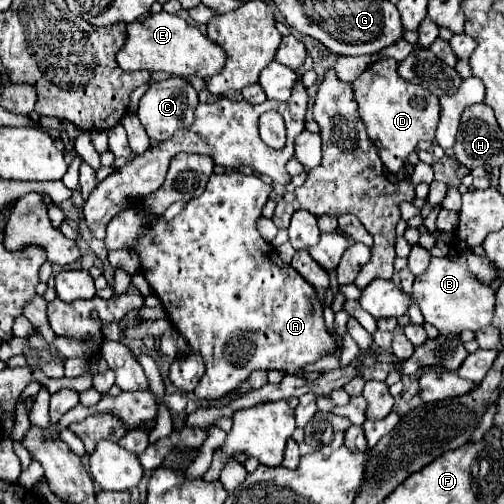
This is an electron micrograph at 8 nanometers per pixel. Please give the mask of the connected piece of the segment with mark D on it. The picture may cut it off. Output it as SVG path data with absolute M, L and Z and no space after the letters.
M382 59L364 71L354 81L354 95L368 135L376 141L388 171L398 173L404 167L406 157L416 149L420 141L434 141L436 123L440 119L438 97L420 85L400 79L396 59Z

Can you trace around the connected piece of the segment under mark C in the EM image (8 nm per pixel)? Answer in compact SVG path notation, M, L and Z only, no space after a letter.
M170 77L158 83L152 83L144 97L140 99L138 107L138 117L142 125L146 127L146 133L150 135L152 141L166 141L170 139L180 127L188 127L194 123L194 111L198 105L198 93L186 79Z

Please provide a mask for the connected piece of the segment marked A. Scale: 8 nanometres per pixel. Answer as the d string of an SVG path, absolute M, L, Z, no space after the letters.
M232 171L232 173L214 173L206 185L206 191L188 201L186 207L182 209L180 215L176 215L172 221L164 221L162 217L156 219L152 223L150 229L144 227L146 223L146 217L142 215L144 209L142 207L128 207L126 211L122 211L120 215L116 215L110 225L108 225L108 231L106 231L106 249L112 251L112 249L124 249L126 245L134 245L134 251L140 255L140 265L142 265L142 273L146 277L148 283L152 283L152 289L154 293L160 297L164 309L168 311L168 317L170 317L170 323L186 337L186 341L190 343L190 347L194 351L200 351L200 355L204 357L204 363L206 363L206 373L202 375L198 387L194 389L196 397L198 399L204 399L204 401L218 401L222 397L226 397L228 393L236 391L238 387L242 387L248 379L248 375L256 369L278 369L278 371L284 371L284 373L300 373L300 369L304 365L310 365L310 363L316 363L324 353L336 353L336 341L334 337L328 333L328 329L324 327L324 317L322 317L322 307L320 307L320 299L316 295L316 291L310 287L310 283L306 283L302 279L302 275L288 263L284 263L276 249L266 243L260 233L256 231L256 223L260 219L260 213L262 213L262 207L266 205L268 201L268 195L270 195L272 187L266 185L260 177L256 175L244 175L240 171Z

